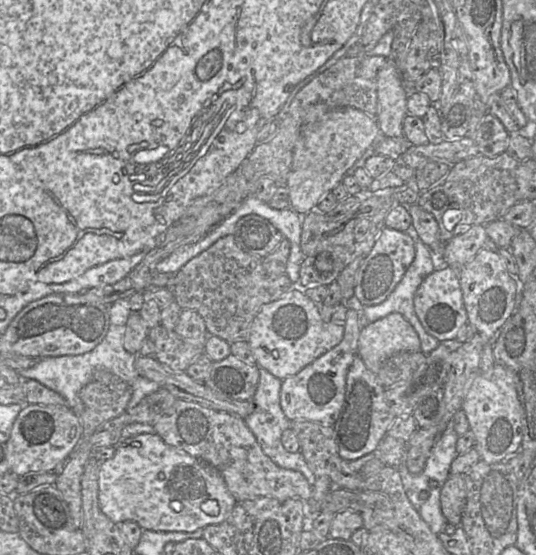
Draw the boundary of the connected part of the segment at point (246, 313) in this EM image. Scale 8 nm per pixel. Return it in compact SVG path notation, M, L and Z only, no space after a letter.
M227 235L218 239L208 249L188 261L169 280L167 288L182 309L193 310L201 315L208 334L220 337L229 344L239 340L247 341L252 322L261 307L280 299L293 287L300 287L299 285L294 285L286 273L289 253L290 242L285 237L269 255L259 257L243 251L238 246L233 235Z

